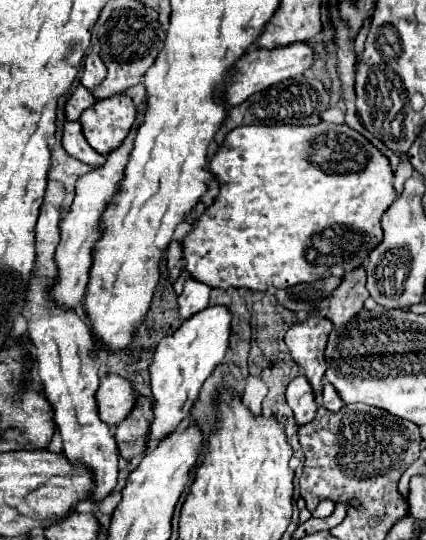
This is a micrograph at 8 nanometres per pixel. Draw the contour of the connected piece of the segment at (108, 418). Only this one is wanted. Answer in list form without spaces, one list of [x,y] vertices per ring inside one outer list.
[[[106,374],[96,390],[96,404],[100,420],[114,426],[134,408],[134,390],[124,378]]]

